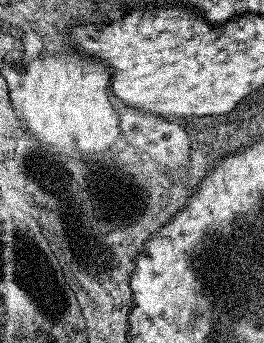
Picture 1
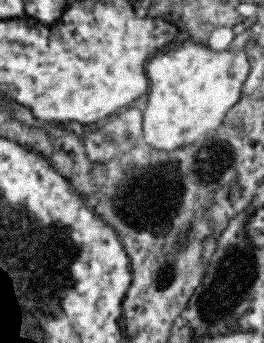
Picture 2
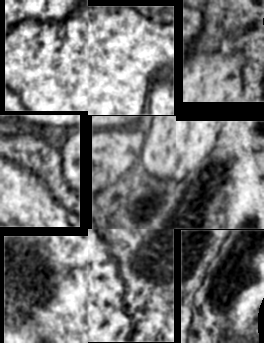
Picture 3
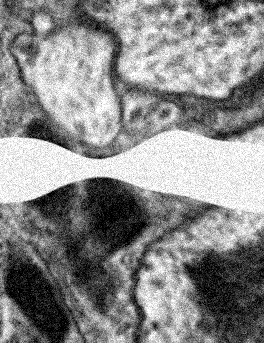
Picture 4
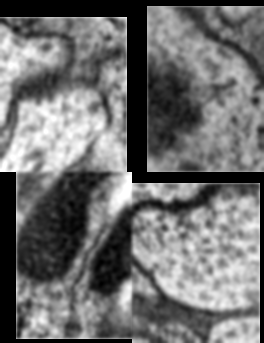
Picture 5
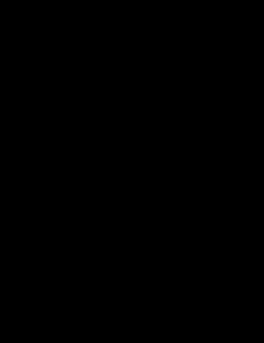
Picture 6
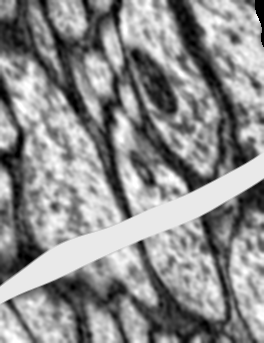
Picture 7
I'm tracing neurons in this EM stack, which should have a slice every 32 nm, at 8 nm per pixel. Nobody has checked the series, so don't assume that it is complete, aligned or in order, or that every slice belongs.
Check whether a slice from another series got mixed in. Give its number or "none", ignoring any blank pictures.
7

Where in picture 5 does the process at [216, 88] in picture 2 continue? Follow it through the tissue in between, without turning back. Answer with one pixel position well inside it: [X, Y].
[52, 134]

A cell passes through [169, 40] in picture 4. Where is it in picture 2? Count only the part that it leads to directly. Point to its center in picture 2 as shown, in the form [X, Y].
[88, 66]

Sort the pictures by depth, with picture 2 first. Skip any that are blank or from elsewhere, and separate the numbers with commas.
2, 4, 1, 3, 5

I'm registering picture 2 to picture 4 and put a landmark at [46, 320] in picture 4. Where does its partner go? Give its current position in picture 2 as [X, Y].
[217, 305]

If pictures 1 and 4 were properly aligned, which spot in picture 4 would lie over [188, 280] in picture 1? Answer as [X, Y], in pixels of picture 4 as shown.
[193, 292]

